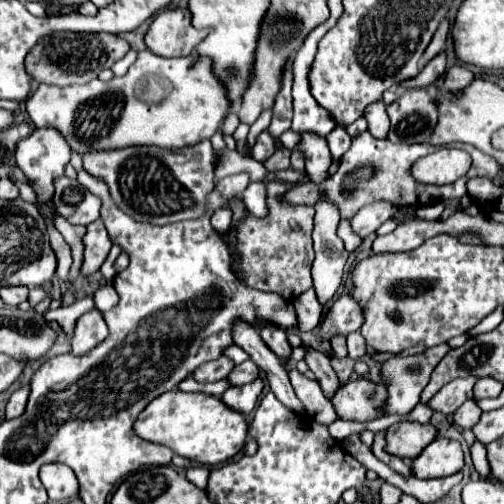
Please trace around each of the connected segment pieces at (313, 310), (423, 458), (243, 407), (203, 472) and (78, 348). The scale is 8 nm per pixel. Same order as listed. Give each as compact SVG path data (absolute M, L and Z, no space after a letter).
M308 289L294 300L294 308L298 319L298 329L309 332L315 329L321 319L323 306L320 305L314 289Z
M438 437L422 453L412 459L412 475L418 479L436 479L448 477L462 469L464 453L458 441Z
M254 379L252 383L248 385L242 385L242 387L228 387L224 393L222 393L222 401L234 409L234 411L240 411L244 415L250 415L256 405L258 405L258 397L264 389L264 383L262 379Z
M190 467L190 469L186 469L186 477L188 477L188 481L192 481L196 487L200 487L200 489L204 489L204 485L206 485L206 481L208 481L208 467Z
M92 309L76 321L74 335L72 335L72 353L76 355L86 353L88 349L104 341L104 337L108 337L108 325L102 313L98 309Z

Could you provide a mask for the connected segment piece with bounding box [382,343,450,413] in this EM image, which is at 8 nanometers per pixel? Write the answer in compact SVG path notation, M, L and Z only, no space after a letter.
M444 343L430 347L420 355L390 357L382 367L390 395L386 413L410 413L420 401L420 393L428 385L430 373L448 351L450 347Z

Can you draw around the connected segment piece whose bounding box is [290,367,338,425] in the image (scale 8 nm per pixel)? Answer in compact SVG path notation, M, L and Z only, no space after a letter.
M296 367L290 369L290 381L292 381L292 387L298 395L298 399L304 403L308 415L322 423L322 425L330 425L338 419L336 415L336 409L332 407L332 403L324 397L320 385L314 381L314 379L308 379L304 377L302 373L298 373Z

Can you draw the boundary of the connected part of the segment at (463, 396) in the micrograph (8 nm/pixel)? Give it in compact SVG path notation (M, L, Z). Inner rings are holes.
M468 375L464 379L456 379L456 381L448 383L428 401L428 405L434 411L442 411L444 415L450 411L456 411L466 399L472 397L472 387L476 381L478 381L476 375Z

